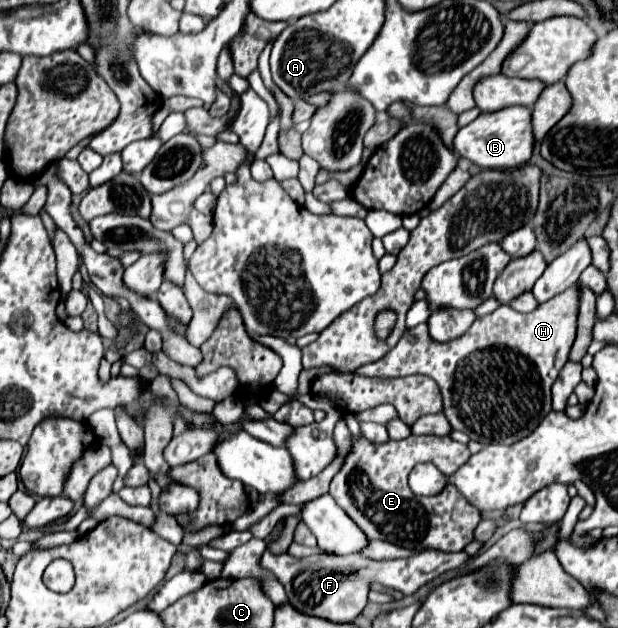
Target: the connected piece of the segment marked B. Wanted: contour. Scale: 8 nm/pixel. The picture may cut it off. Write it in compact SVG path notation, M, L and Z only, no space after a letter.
M508 106L500 112L480 114L468 126L460 128L454 138L454 150L474 162L480 168L490 170L510 170L520 168L530 162L534 150L534 134L530 124L530 108L526 106Z

